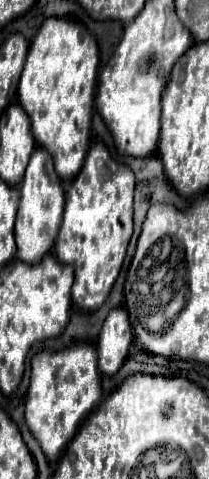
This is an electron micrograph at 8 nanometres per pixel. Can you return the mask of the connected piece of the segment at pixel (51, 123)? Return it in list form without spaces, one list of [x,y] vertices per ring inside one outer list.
[[[59,17],[45,19],[29,47],[17,89],[17,101],[31,121],[31,133],[37,145],[49,151],[55,171],[63,181],[77,177],[89,149],[97,69],[97,43],[83,25]]]

